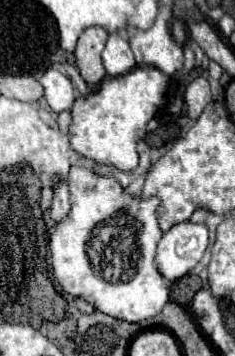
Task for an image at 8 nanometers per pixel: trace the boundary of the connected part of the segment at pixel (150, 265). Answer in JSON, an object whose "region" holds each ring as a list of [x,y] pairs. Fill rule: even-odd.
{"region":[[[71,166],[67,174],[67,184],[71,192],[71,210],[59,222],[49,228],[49,250],[51,250],[51,266],[53,276],[59,286],[71,294],[73,298],[85,300],[95,306],[95,310],[115,316],[125,322],[145,322],[157,316],[163,306],[169,302],[169,286],[161,276],[155,264],[157,242],[163,236],[159,228],[159,198],[141,198],[127,194],[125,188],[115,180],[115,176],[101,176],[83,166]],[[119,212],[129,214],[141,224],[139,232],[139,262],[133,262],[133,270],[129,272],[129,280],[107,280],[97,270],[93,270],[91,258],[87,254],[87,242],[91,240],[93,230],[105,222],[115,218]]]}

